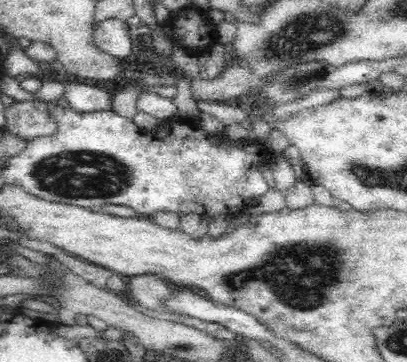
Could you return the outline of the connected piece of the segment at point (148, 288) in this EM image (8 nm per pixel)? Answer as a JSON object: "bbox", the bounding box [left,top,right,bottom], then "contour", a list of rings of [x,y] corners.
{"bbox":[129,273,172,310],"contour":[[[157,273],[134,276],[130,280],[129,290],[136,304],[150,310],[158,310],[160,302],[172,292],[165,288],[165,278]]]}

